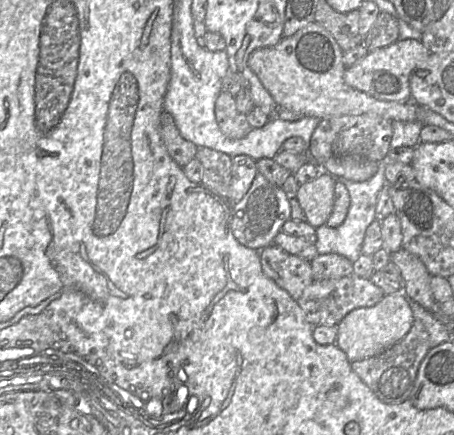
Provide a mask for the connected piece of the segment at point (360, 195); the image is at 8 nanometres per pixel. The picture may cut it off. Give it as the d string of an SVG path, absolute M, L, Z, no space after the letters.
M388 161L378 162L379 167L374 176L362 182L351 181L344 177L334 177L335 181L341 181L349 191L350 206L345 220L335 228L326 224L316 228L317 240L314 243L319 254L336 253L345 256L352 264L362 254L361 248L367 227L375 220L376 206L379 194L387 183L385 178L385 166Z

